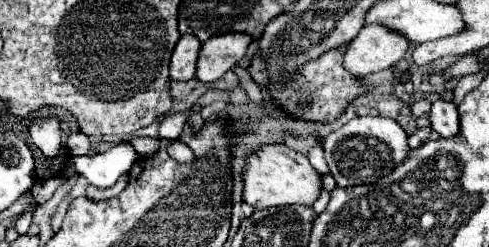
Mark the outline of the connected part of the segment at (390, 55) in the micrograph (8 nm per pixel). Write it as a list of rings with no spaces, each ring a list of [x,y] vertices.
[[[369,23],[349,43],[345,51],[345,67],[357,77],[391,69],[403,59],[407,47],[409,39],[405,35],[385,25]]]

